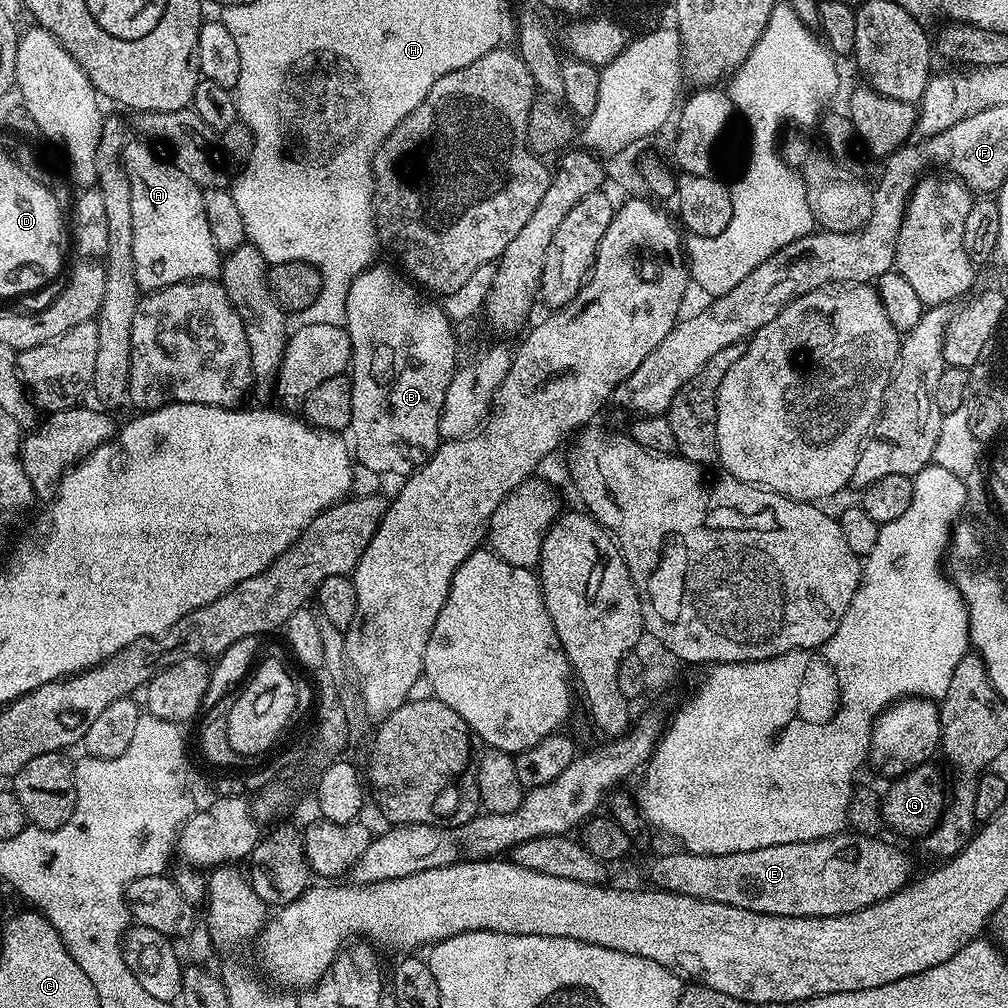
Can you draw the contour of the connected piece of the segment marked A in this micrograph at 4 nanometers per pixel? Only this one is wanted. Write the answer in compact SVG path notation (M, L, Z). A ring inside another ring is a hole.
M135 139L125 143L124 169L130 178L134 274L138 278L138 286L142 290L155 290L171 284L185 284L188 280L216 280L220 274L222 253L214 246L214 238L210 238L206 206L202 206L202 189L190 182L190 178L186 178L186 174L182 174L182 170L178 170L175 164L167 159L159 160L152 153L151 143Z

